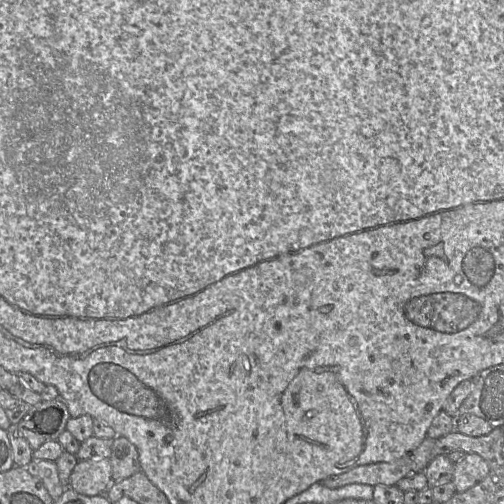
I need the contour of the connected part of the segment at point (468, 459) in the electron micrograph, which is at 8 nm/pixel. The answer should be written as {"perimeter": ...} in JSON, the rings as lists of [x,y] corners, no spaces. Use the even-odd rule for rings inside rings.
{"perimeter":[[[466,454],[454,464],[452,482],[457,492],[463,492],[482,481],[490,472],[490,466],[480,455]]]}

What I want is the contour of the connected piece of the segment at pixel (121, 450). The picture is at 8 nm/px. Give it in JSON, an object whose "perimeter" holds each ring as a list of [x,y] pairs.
{"perimeter":[[[116,436],[113,440],[110,457],[113,482],[121,481],[142,471],[135,445],[123,436]]]}

